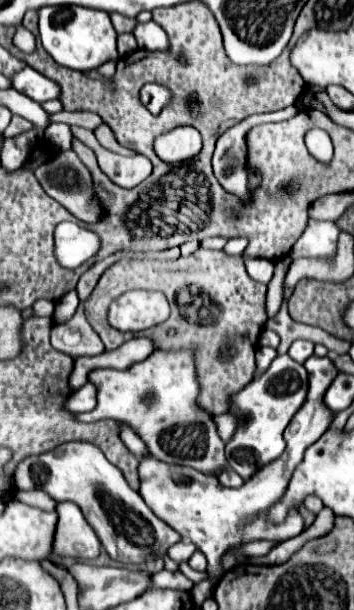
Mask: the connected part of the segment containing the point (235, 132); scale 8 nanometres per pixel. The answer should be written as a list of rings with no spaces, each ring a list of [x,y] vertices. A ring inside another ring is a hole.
[[[289,106],[289,108],[273,112],[273,114],[249,116],[243,122],[239,122],[237,126],[229,128],[217,140],[217,148],[215,148],[215,154],[213,154],[213,172],[227,192],[233,192],[235,196],[247,196],[247,192],[249,192],[249,188],[247,188],[247,180],[249,180],[247,134],[249,134],[249,130],[257,124],[289,120],[297,112],[299,112],[299,108]]]

